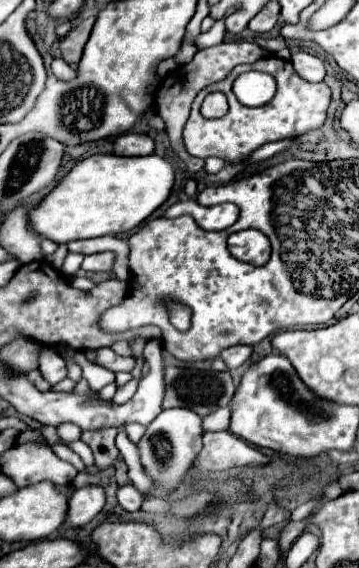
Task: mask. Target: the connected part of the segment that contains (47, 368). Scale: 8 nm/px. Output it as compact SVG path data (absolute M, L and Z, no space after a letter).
M41 347L39 371L51 385L55 385L67 377L67 363L61 355L55 353L53 347Z

